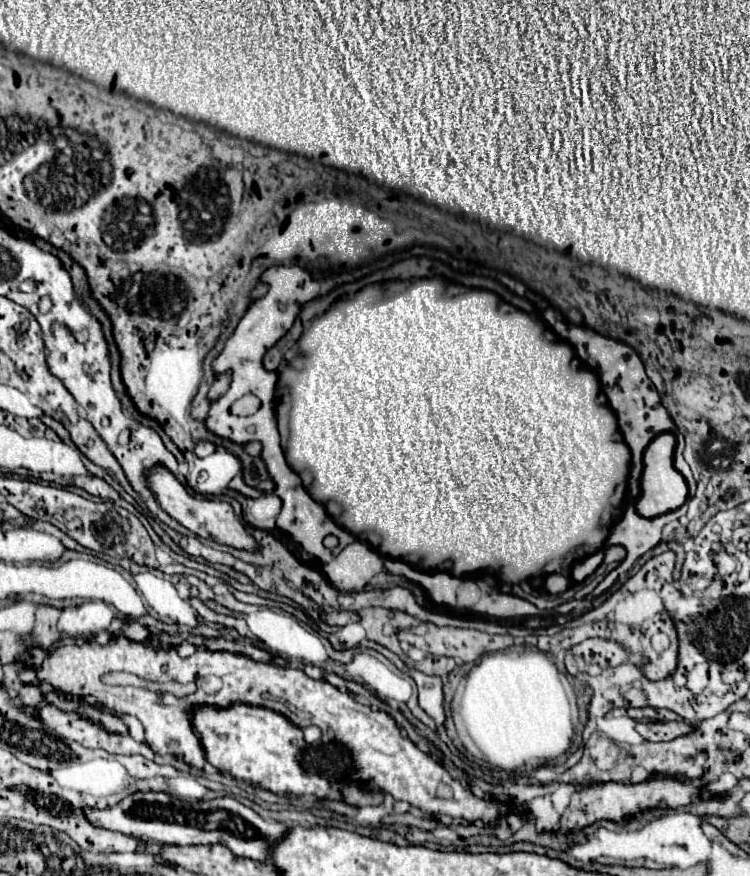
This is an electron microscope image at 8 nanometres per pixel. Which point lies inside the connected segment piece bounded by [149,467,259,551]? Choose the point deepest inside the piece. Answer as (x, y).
(215, 520)

